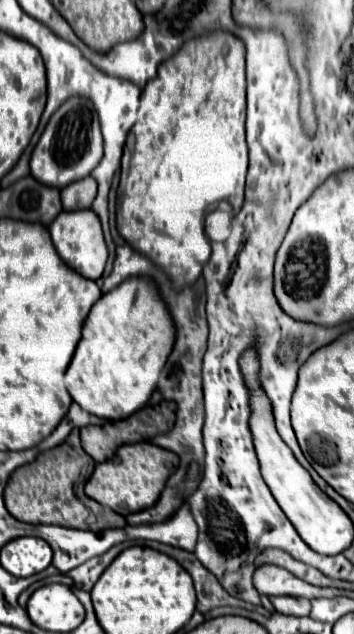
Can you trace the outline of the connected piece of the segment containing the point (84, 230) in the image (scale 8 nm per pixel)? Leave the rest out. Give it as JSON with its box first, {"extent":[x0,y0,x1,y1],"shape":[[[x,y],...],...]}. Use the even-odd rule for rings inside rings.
{"extent":[48,210,108,280],"shape":[[[92,210],[60,212],[56,216],[56,222],[52,222],[52,226],[48,226],[48,230],[50,230],[52,242],[54,242],[60,258],[70,268],[74,268],[78,274],[82,274],[84,278],[90,278],[90,280],[98,280],[102,276],[106,260],[108,260],[108,246],[104,242],[100,220]]]}

